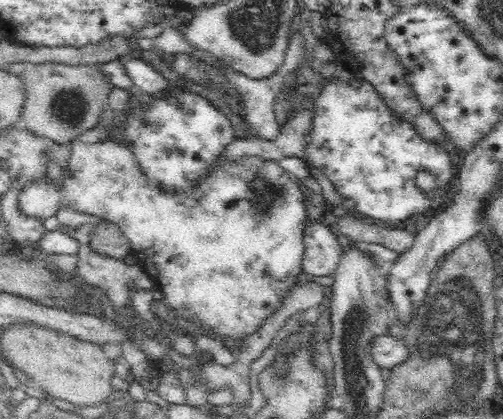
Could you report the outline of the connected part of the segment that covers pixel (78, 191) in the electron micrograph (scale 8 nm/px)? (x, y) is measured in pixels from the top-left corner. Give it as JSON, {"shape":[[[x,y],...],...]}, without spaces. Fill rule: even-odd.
{"shape":[[[82,139],[75,140],[71,145],[71,156],[69,169],[72,177],[65,175],[62,190],[56,188],[49,180],[46,184],[33,184],[27,186],[18,194],[18,205],[21,214],[27,217],[38,217],[43,220],[53,216],[60,206],[69,207],[76,212],[89,215],[99,216],[101,219],[116,221],[130,239],[131,254],[135,259],[135,263],[139,264],[154,279],[157,288],[161,291],[161,301],[163,306],[167,308],[167,312],[171,312],[177,320],[195,324],[197,330],[207,334],[215,339],[235,340],[237,342],[245,341],[250,335],[260,330],[268,319],[279,310],[282,310],[286,299],[291,292],[301,286],[299,282],[299,273],[304,271],[304,259],[306,256],[306,245],[304,237],[306,236],[306,227],[310,221],[312,214],[311,208],[306,204],[305,194],[301,189],[301,182],[293,177],[293,175],[281,165],[278,161],[269,158],[263,159],[260,155],[241,155],[241,157],[232,157],[228,155],[228,151],[223,149],[213,161],[211,165],[199,175],[195,177],[187,187],[175,187],[175,189],[166,189],[158,179],[151,177],[143,168],[142,163],[138,160],[139,154],[133,151],[132,147],[123,144],[121,141],[105,142],[87,146]]]}

